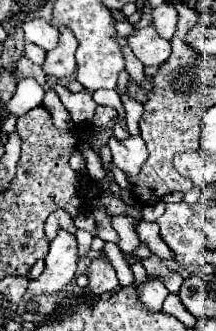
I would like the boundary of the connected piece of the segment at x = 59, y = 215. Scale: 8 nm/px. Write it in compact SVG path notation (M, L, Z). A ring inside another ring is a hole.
M57 209L55 213L49 215L49 219L45 223L45 237L47 237L47 241L53 241L53 237L57 237L57 231L61 231L61 229L71 233L71 235L75 235L75 231L77 231L73 219L69 219L69 215L65 211Z

